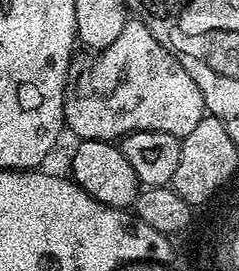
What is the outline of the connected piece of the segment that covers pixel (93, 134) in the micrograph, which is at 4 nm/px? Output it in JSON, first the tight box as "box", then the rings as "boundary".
{"box":[64,19,207,141],"boundary":[[[127,19],[124,30],[112,46],[101,49],[95,60],[82,64],[73,69],[72,75],[66,81],[66,101],[64,114],[66,115],[65,127],[70,128],[78,135],[79,141],[83,140],[109,140],[121,141],[129,132],[140,130],[160,130],[179,138],[192,134],[196,122],[200,122],[207,115],[206,103],[200,94],[200,86],[192,82],[192,77],[184,66],[169,52],[148,30],[148,26],[141,20]]]}

